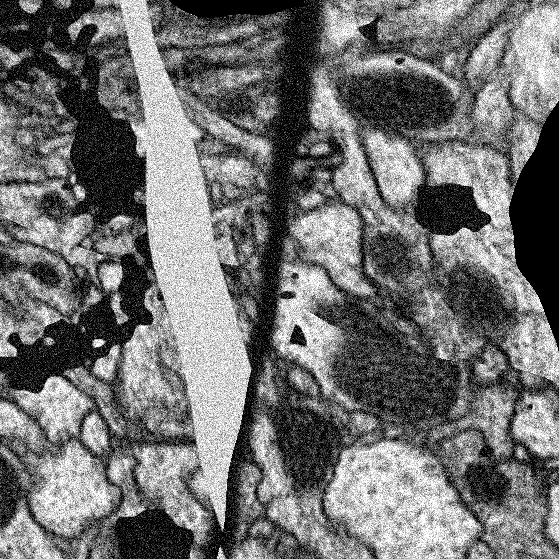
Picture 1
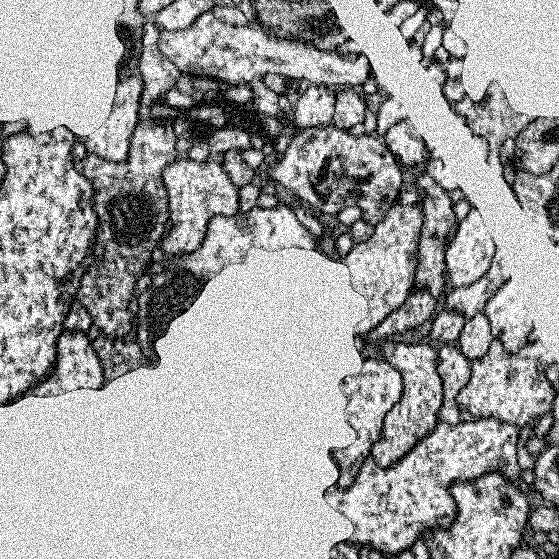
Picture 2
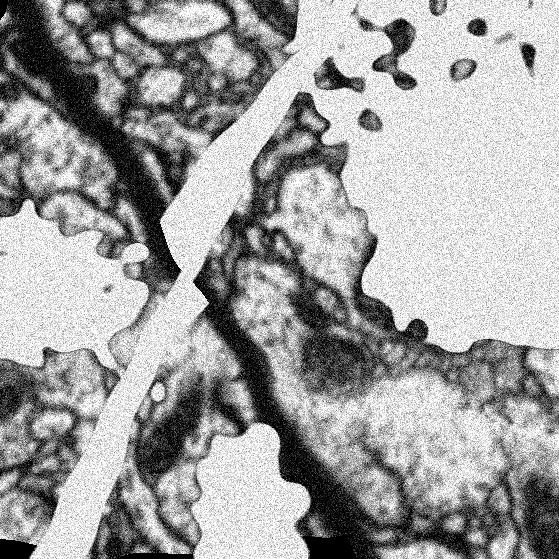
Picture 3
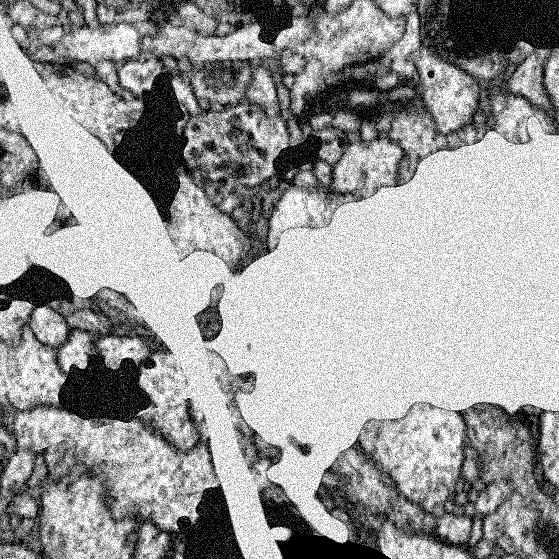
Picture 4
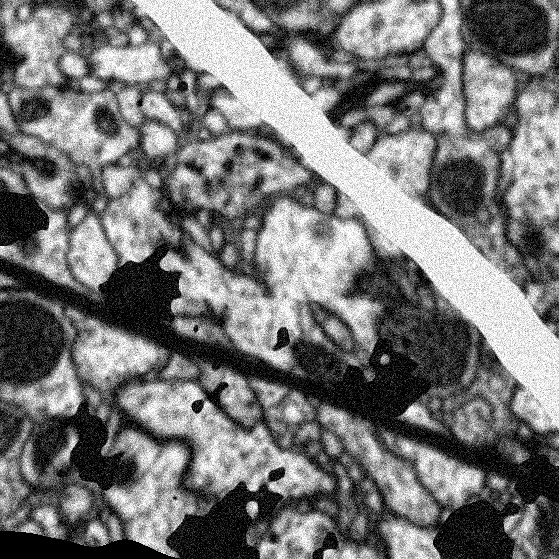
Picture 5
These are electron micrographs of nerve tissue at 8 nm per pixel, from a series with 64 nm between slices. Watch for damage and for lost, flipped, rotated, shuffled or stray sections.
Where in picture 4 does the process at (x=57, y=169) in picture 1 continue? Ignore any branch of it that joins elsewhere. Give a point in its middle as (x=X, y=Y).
(x=51, y=36)

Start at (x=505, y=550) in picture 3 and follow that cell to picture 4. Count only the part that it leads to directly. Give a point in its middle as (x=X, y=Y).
(x=493, y=496)

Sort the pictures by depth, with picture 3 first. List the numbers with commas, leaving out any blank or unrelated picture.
3, 1, 5, 2, 4

